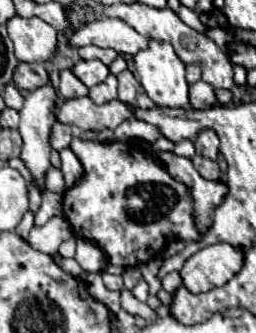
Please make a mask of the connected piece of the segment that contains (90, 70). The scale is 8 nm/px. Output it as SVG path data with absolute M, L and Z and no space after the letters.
M78 61L72 71L86 87L94 87L110 75L110 69L102 61Z

